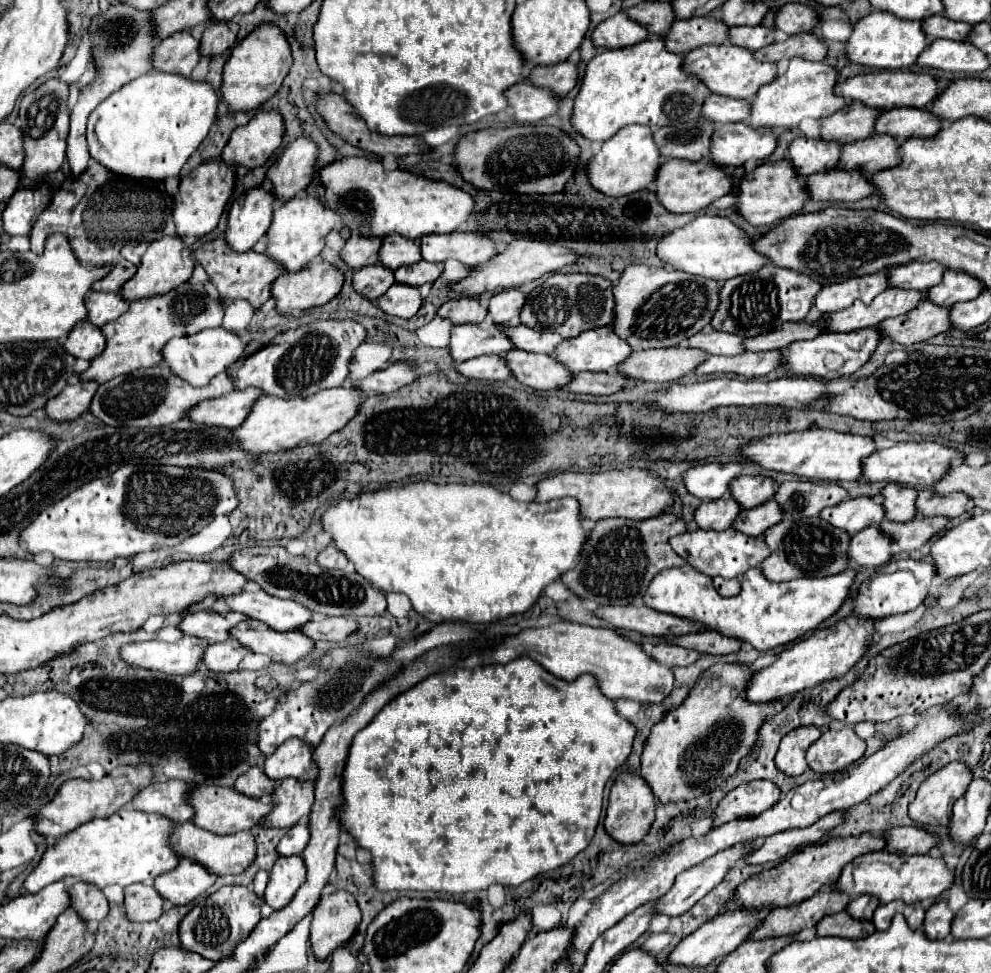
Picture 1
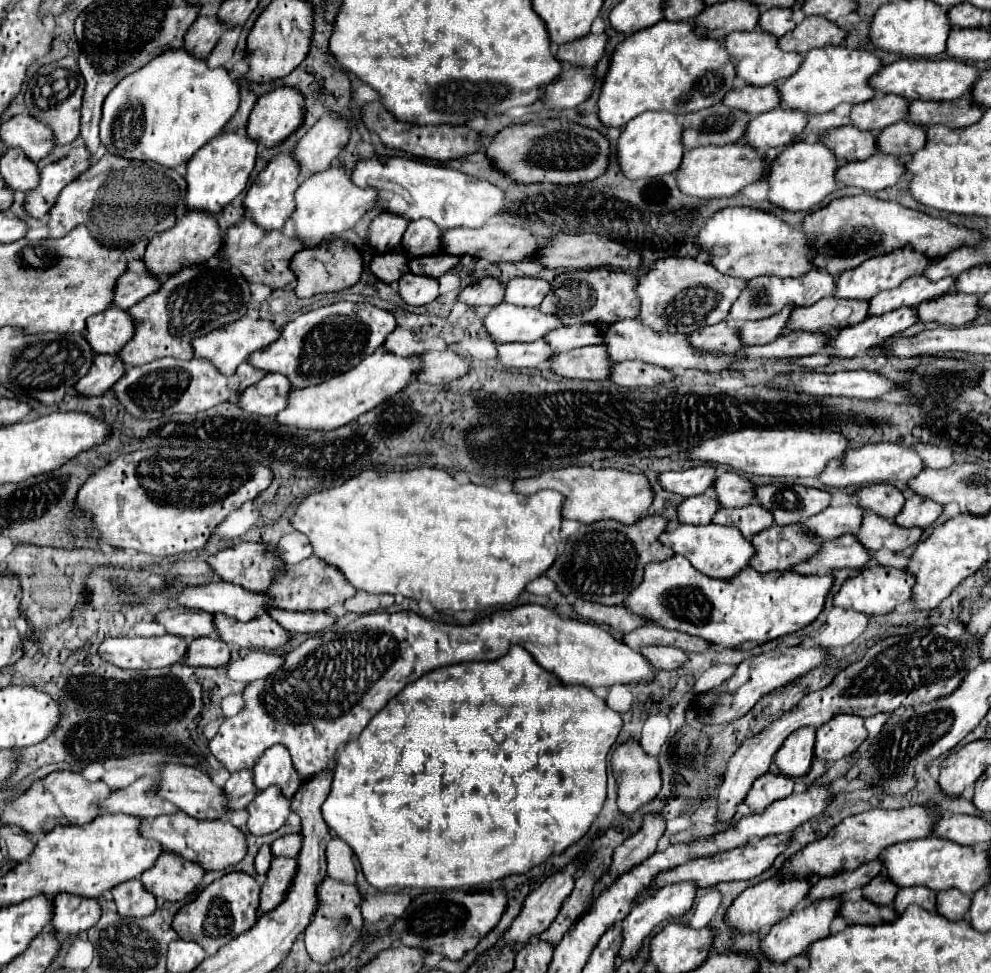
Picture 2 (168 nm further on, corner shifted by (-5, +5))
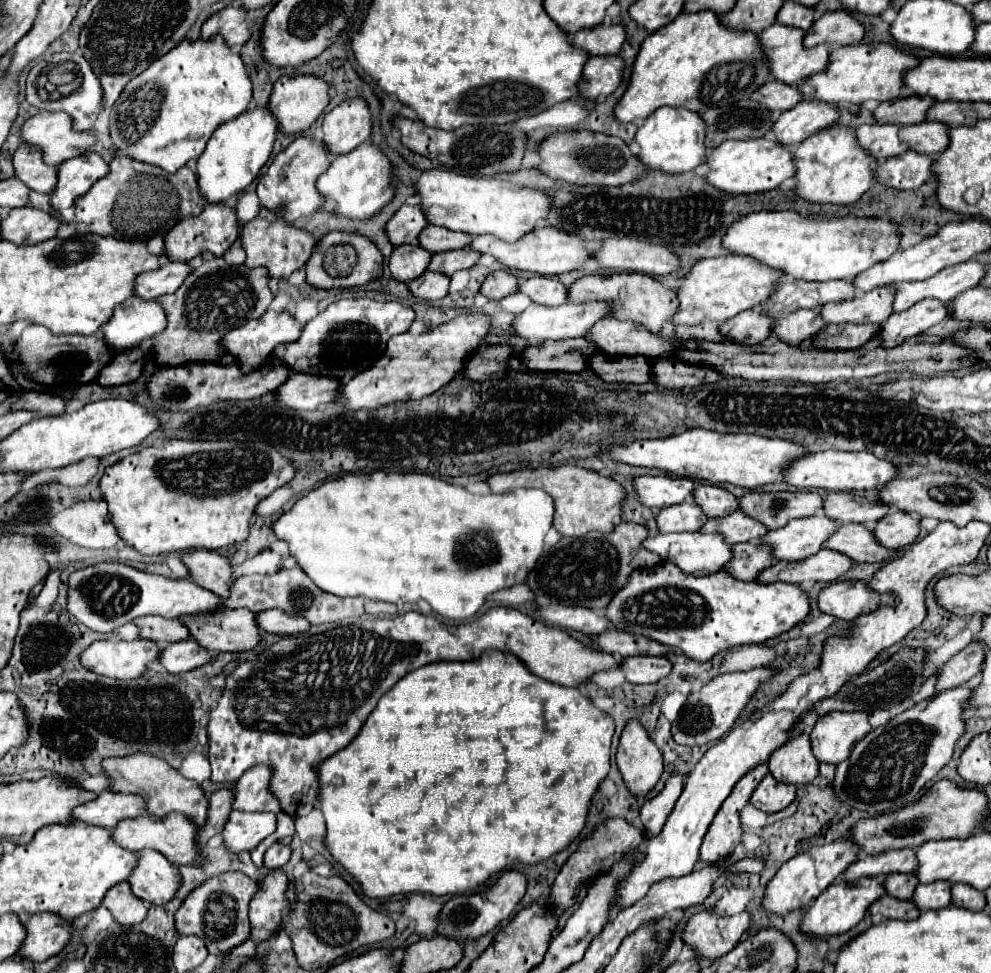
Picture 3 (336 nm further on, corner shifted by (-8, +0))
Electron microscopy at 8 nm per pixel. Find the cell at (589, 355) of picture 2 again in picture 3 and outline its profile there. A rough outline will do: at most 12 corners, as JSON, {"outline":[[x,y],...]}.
{"outline":[[599,355],[589,371],[607,383],[647,383],[651,365],[643,355]]}

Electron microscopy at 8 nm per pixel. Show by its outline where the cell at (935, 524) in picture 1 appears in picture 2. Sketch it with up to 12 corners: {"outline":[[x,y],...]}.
{"outline":[[866,512],[856,538],[868,550],[902,552],[922,528],[902,528]]}

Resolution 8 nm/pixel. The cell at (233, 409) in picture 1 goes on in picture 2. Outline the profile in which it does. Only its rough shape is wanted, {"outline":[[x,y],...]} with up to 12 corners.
{"outline":[[282,374],[242,390],[236,404],[254,416],[286,408],[290,382]]}

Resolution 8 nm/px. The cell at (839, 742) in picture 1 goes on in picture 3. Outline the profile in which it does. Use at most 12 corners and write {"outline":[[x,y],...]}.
{"outline":[[831,711],[813,727],[813,753],[837,765],[871,725],[863,711]]}

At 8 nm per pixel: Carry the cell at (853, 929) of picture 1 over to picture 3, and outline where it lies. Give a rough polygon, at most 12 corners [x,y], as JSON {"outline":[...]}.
{"outline":[[885,893],[869,907],[887,919],[917,919],[911,899]]}

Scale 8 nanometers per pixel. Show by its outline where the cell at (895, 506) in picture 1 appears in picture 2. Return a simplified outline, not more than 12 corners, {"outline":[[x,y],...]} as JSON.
{"outline":[[892,484],[858,490],[860,506],[890,520],[906,502]]}

